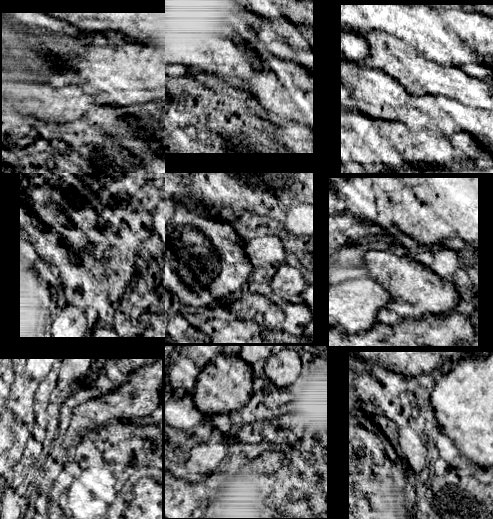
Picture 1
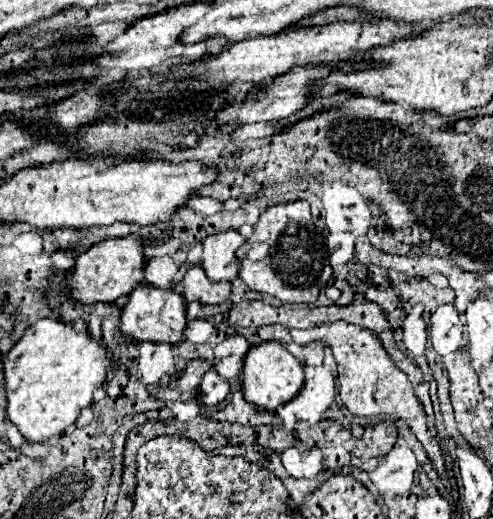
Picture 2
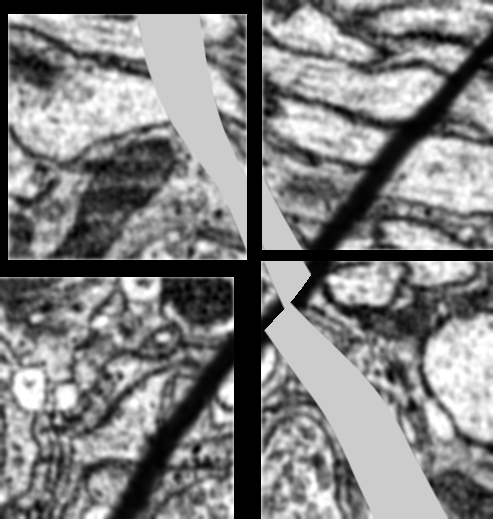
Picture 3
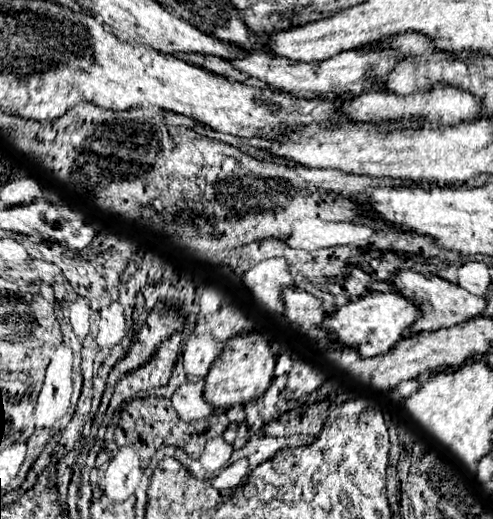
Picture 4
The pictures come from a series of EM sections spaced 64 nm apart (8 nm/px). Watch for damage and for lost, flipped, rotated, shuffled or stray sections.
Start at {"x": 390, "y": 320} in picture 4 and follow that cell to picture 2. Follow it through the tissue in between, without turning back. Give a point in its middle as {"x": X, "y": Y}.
{"x": 155, "y": 316}

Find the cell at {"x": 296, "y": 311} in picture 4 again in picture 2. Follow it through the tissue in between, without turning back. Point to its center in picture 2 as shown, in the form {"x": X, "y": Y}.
{"x": 197, "y": 288}

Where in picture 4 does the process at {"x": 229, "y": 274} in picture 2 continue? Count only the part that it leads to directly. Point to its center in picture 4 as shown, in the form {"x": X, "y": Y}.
{"x": 269, "y": 279}

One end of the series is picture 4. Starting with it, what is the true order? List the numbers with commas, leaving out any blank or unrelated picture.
4, 1, 3, 2

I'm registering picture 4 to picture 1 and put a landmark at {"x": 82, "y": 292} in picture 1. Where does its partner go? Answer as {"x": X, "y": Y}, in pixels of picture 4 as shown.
{"x": 85, "y": 279}

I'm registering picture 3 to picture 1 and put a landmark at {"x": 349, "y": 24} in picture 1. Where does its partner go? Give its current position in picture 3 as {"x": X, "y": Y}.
{"x": 375, "y": 30}

